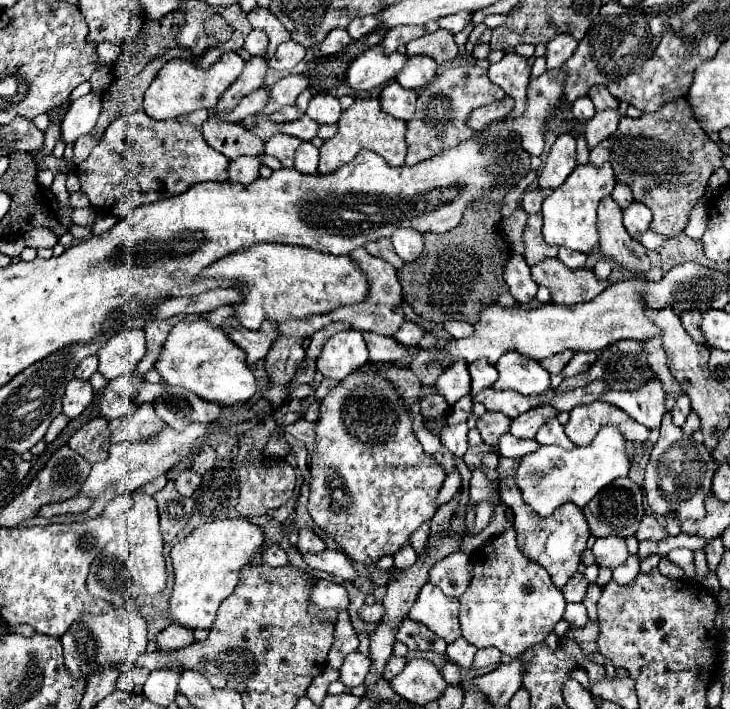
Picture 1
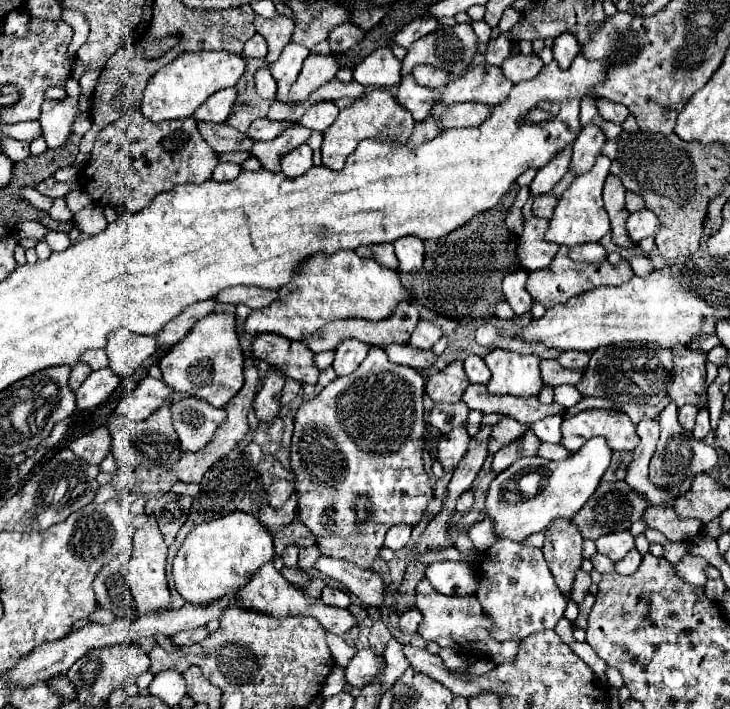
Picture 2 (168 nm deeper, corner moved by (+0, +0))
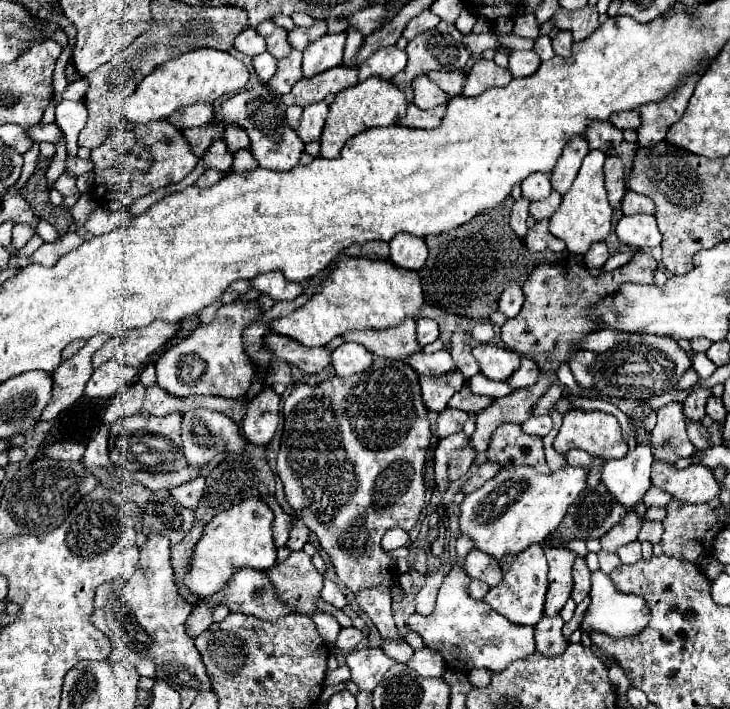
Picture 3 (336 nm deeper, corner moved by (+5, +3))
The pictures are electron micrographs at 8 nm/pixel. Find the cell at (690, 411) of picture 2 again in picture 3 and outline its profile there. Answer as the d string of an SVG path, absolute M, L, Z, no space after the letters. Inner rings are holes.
M685 420L685 422L687 422L689 440L697 446L697 450L709 448L709 434L707 434L707 430L699 422L695 422L695 420Z

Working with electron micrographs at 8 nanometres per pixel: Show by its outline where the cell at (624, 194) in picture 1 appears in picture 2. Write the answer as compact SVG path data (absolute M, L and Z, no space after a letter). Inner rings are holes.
M628 191L628 193L626 193L626 209L628 209L630 213L636 213L636 211L642 211L642 209L646 209L646 205L644 205L644 199L642 199L640 195L636 195L636 193Z

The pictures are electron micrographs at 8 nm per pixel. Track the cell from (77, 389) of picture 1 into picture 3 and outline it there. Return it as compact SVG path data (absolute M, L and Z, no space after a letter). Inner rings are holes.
M109 360L91 374L83 396L85 398L111 398L125 384L129 384L135 378L135 374L137 374L137 368L123 366L117 360Z

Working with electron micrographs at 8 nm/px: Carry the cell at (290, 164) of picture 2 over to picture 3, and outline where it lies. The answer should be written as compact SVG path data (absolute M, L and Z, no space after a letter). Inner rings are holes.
M255 84L251 90L243 90L243 92L231 96L229 100L225 100L221 118L223 118L223 124L237 124L247 130L247 134L251 138L251 152L259 160L261 168L285 172L299 164L299 158L305 148L301 138L287 126L285 118L281 122L281 116L285 110L287 110L287 106L283 106L281 96L271 94L271 90L267 90L267 86Z

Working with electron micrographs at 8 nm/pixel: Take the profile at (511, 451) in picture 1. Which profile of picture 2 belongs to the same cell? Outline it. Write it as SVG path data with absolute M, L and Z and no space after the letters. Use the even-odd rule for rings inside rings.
M542 443L540 449L538 449L538 455L544 457L544 459L550 459L550 461L562 461L562 459L568 459L572 453L568 449L564 449L562 445Z

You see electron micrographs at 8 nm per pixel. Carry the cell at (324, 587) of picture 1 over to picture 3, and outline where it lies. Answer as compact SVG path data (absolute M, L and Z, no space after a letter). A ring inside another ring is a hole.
M325 580L325 584L323 584L321 598L323 598L325 602L333 604L333 606L335 606L335 608L339 608L339 610L341 610L341 608L347 604L347 600L345 600L345 596L341 594L339 586L337 586L335 582L329 582L329 580Z

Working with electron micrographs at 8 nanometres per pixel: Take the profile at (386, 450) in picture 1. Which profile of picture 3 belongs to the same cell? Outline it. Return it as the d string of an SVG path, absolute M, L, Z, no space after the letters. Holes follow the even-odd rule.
M375 358L373 364L359 372L353 374L349 378L339 378L339 376L331 376L315 386L303 384L299 382L295 386L295 390L289 394L289 398L283 404L283 414L285 414L285 430L283 430L283 438L281 438L281 450L277 456L277 474L285 486L285 500L287 504L293 508L293 512L305 522L305 526L317 536L321 550L329 556L329 562L333 564L339 580L351 588L351 592L359 592L363 588L371 588L377 586L379 582L391 580L397 572L395 570L395 560L389 558L385 554L385 550L381 548L381 538L385 534L385 530L399 526L403 530L411 530L419 516L421 516L421 508L425 502L425 484L423 484L423 464L425 464L425 454L431 442L431 428L429 428L429 420L427 420L427 408L421 400L421 388L417 382L417 372L401 362L401 360L389 360L389 358Z

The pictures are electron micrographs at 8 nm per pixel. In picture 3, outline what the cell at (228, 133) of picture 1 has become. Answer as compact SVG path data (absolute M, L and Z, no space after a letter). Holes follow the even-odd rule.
M211 122L211 124L201 126L201 128L187 128L187 130L183 130L183 134L185 134L185 138L189 140L191 146L197 146L195 154L201 158L215 140L223 138L223 130L225 130L223 124L219 126L217 122L215 124Z

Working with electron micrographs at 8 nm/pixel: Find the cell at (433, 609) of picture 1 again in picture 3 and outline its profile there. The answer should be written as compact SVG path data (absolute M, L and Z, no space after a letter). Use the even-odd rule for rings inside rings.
M459 536L455 550L457 560L449 574L445 574L443 584L437 592L437 604L433 614L421 616L411 614L409 616L409 628L417 632L425 646L439 652L443 660L449 666L459 668L487 668L491 672L499 672L511 662L519 658L527 658L535 652L535 638L531 626L515 626L507 622L507 618L499 616L495 610L491 610L485 602L475 600L467 594L467 574L461 568L461 560L465 554L473 548L473 542L467 536Z

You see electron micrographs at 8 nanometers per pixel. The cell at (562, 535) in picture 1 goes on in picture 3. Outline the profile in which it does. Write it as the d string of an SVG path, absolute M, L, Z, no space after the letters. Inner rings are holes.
M545 544L545 556L549 562L549 590L547 590L547 600L545 600L545 614L557 616L573 590L571 568L577 554L563 546Z

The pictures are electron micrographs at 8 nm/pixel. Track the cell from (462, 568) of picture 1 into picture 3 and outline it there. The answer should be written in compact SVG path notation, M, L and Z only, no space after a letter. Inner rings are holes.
M471 578L467 590L469 590L469 596L471 596L471 598L483 598L483 594L489 590L489 586L487 586L485 582L477 580L477 578Z

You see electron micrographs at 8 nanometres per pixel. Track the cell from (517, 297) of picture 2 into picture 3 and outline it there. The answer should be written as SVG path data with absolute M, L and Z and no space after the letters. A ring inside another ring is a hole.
M509 282L499 298L499 310L507 316L507 318L513 318L515 314L519 314L521 306L525 302L525 296L523 296L523 290L519 284L515 282Z

